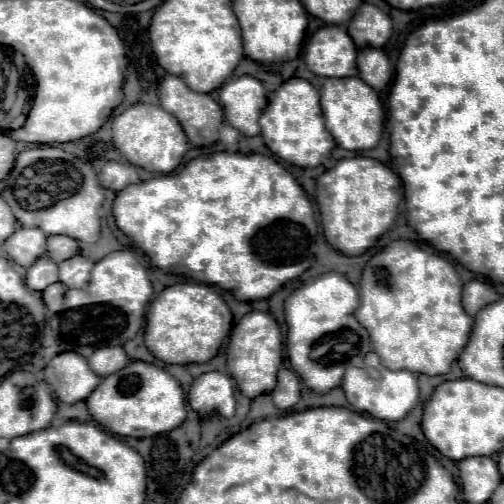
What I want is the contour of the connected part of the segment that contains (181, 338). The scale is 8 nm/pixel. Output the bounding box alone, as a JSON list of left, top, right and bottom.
[144,282,232,364]

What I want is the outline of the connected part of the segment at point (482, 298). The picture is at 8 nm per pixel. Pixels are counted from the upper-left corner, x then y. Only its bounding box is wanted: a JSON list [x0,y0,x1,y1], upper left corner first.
[462,280,500,316]

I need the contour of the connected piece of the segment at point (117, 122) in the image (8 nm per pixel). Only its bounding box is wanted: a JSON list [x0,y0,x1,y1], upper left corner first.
[112,102,188,174]

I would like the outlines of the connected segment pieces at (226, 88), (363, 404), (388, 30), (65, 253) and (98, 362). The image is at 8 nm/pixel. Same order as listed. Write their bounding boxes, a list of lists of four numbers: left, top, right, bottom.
[[219,76,266,136],[342,346,418,422],[348,2,392,48],[48,236,78,264],[88,346,128,376]]

